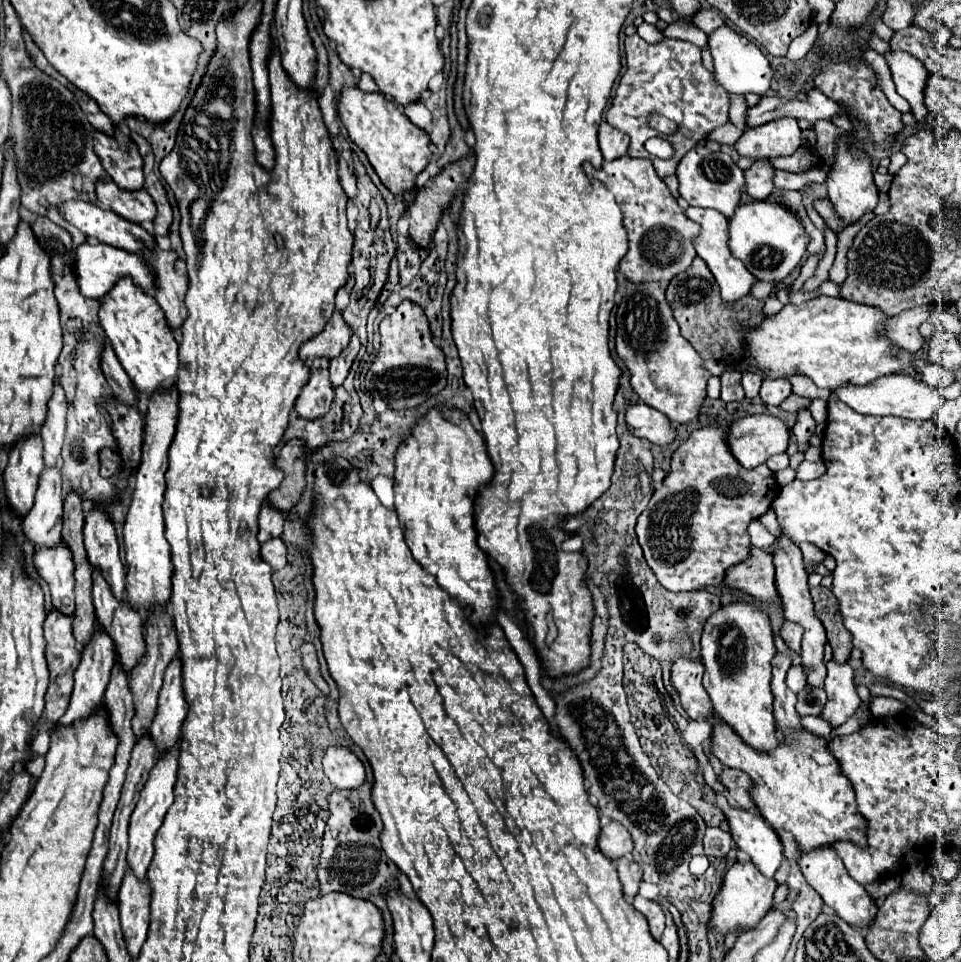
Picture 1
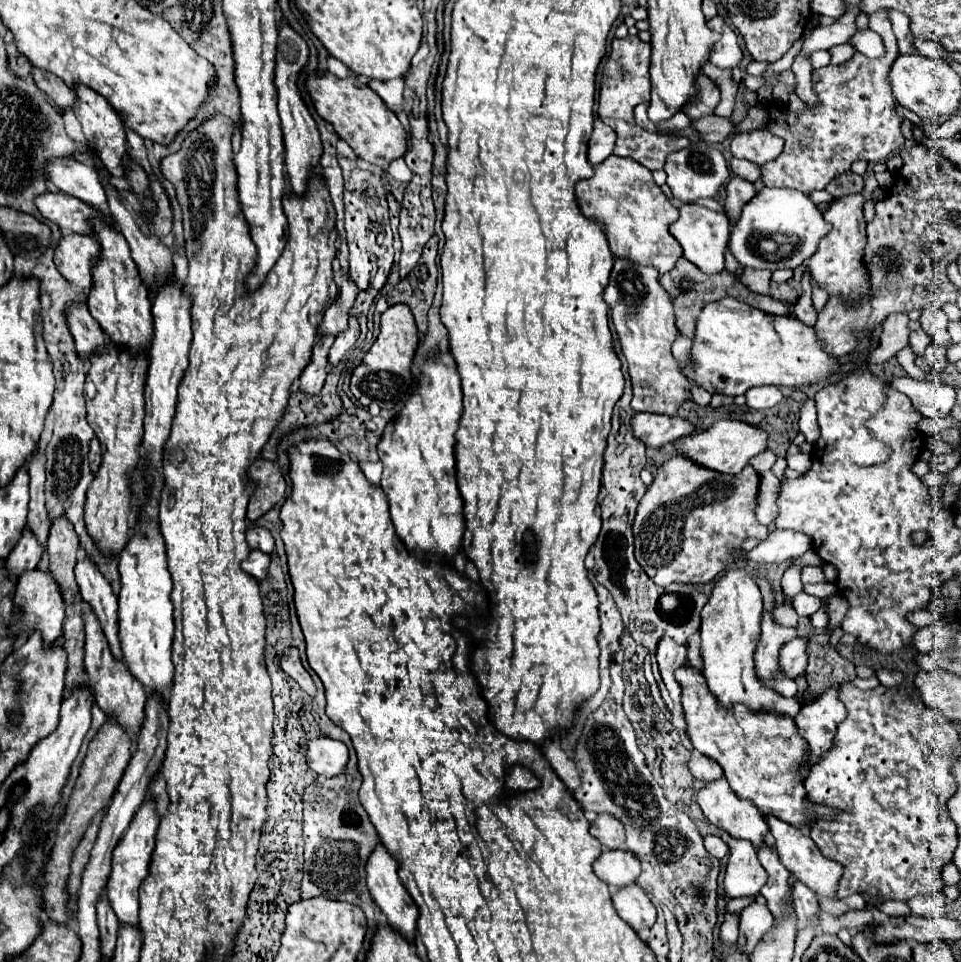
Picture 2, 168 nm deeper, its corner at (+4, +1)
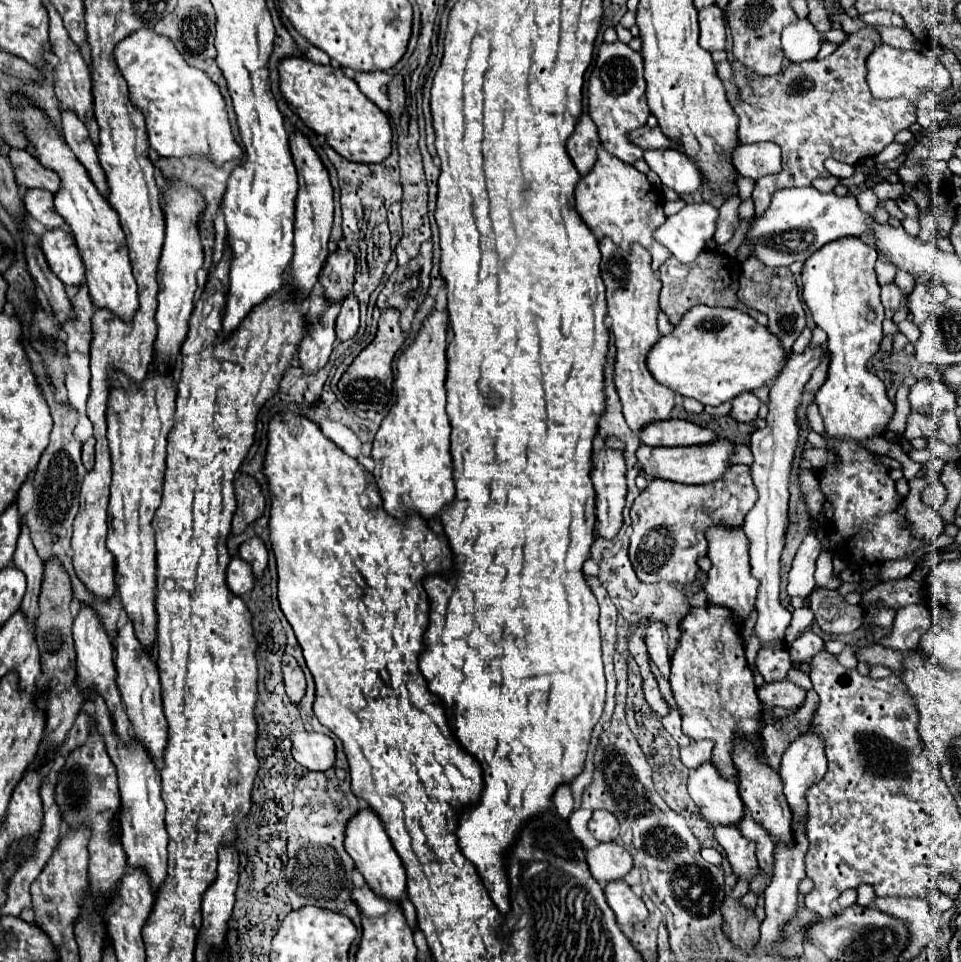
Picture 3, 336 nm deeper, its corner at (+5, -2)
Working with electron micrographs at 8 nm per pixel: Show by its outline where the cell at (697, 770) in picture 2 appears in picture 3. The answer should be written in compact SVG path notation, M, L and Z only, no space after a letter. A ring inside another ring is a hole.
M702 740L702 742L690 742L690 746L686 748L680 748L680 758L682 758L682 764L690 770L696 770L696 766L702 766L704 762L710 760L710 754L712 754L712 742L708 740Z

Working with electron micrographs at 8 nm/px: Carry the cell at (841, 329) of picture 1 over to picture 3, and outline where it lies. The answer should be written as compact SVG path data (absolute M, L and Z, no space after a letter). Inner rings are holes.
M694 306L682 316L674 332L670 336L662 336L660 342L650 350L648 370L658 382L662 382L678 394L696 398L704 406L720 406L726 400L734 400L742 392L750 392L766 384L772 384L784 372L784 366L788 364L790 356L792 352L784 352L784 346L780 346L776 334L766 330L766 326L760 326L752 316L736 308Z

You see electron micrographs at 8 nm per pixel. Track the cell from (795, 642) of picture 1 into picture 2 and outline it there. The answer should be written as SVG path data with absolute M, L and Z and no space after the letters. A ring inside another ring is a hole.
M795 637L793 641L785 643L785 647L779 653L779 667L785 673L787 679L797 679L799 675L803 675L805 667L807 667L807 655L805 655L805 647L807 647L807 639L799 639Z

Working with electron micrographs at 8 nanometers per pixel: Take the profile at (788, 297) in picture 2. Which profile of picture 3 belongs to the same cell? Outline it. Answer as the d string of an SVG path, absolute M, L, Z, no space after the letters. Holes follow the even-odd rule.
M748 258L742 262L742 276L740 276L740 290L738 290L738 300L746 304L748 308L766 312L768 316L768 330L774 332L786 350L792 348L794 340L800 336L800 332L806 326L804 310L798 298L798 286L788 268L768 268L756 258Z

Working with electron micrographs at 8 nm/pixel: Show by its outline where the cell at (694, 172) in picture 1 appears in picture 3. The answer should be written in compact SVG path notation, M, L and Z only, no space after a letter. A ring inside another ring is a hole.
M646 150L644 160L650 170L660 176L662 184L678 194L694 194L704 182L696 162L692 162L692 158L688 158L682 150Z

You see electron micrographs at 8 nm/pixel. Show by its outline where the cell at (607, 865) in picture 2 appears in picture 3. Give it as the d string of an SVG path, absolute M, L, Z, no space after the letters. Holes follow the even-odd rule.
M598 844L586 852L586 862L590 866L592 876L600 884L608 884L614 880L622 880L634 866L632 854L624 850L620 844Z

